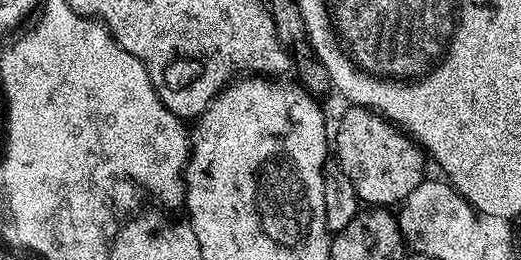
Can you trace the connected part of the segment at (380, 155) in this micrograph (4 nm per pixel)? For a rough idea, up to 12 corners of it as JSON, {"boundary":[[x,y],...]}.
{"boundary":[[347,108],[336,159],[366,207],[398,207],[427,176],[421,145]]}

